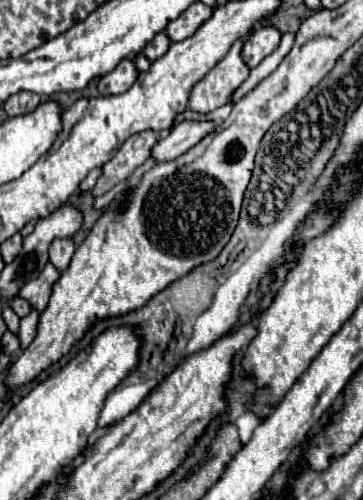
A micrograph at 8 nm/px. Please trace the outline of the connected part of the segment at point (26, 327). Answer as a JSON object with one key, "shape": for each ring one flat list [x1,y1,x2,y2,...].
{"shape":[[33,309,27,317,21,319,21,329,19,329,19,339,21,339,21,349,27,349,29,343,35,339,37,335,37,323,39,323,39,317,41,317,41,311]]}

